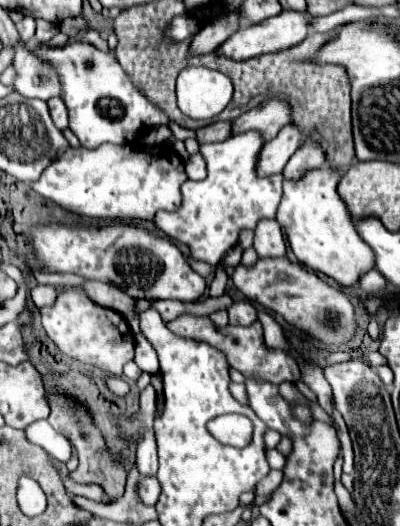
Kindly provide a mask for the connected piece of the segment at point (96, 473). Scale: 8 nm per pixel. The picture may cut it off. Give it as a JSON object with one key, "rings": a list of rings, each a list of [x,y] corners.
{"rings":[[[46,390],[46,402],[50,406],[50,416],[48,422],[52,424],[52,428],[60,434],[64,434],[70,444],[74,446],[76,454],[78,454],[78,468],[70,472],[70,476],[76,482],[100,484],[108,496],[116,498],[120,494],[124,494],[124,486],[126,486],[126,468],[122,464],[122,460],[116,460],[112,456],[112,452],[106,448],[106,440],[100,432],[98,426],[94,426],[94,418],[88,410],[88,406],[84,406],[78,398],[68,396],[60,390]]]}

